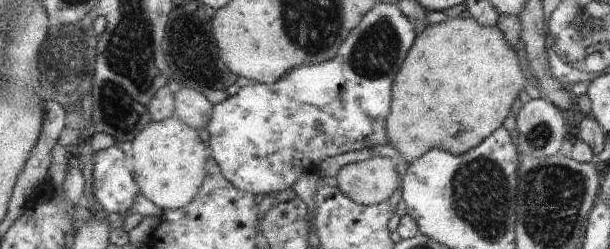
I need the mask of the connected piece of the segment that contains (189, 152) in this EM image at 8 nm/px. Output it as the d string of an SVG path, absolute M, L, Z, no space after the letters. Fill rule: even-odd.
M177 115L165 121L153 122L129 148L131 165L142 193L164 210L176 210L193 203L208 177L210 148L201 139L196 127L191 127Z

